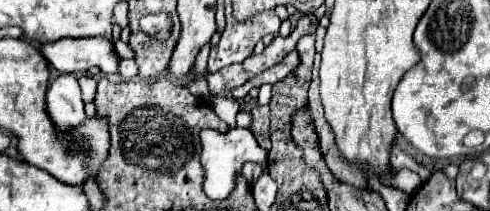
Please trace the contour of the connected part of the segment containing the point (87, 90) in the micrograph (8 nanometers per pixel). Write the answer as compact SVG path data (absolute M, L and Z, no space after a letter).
M81 76L79 78L79 84L81 84L81 96L83 96L83 102L93 102L95 98L95 86L97 86L97 80L95 78L89 78L89 76Z

